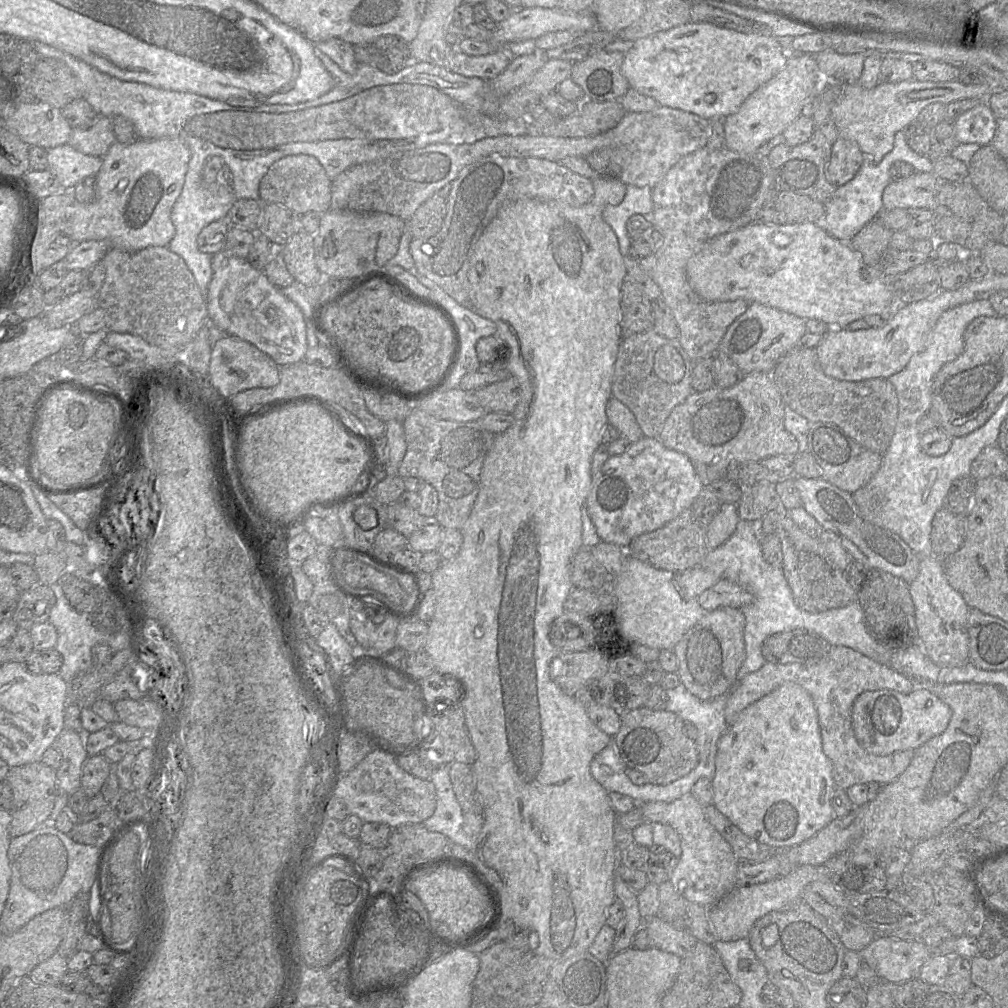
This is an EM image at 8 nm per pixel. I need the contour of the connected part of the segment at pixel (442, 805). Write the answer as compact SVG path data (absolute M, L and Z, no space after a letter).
M440 766L431 774L436 791L434 814L422 824L429 831L445 835L451 843L459 844L473 851L478 837L470 837L462 829L463 810L455 796L448 766Z

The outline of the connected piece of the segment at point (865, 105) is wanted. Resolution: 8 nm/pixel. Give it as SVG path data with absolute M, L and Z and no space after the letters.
M985 77L985 82L978 85L964 85L957 80L944 82L918 81L910 79L899 83L879 83L872 89L865 89L859 83L842 85L841 95L832 108L832 117L836 125L839 138L857 143L863 154L873 157L879 163L883 157L894 147L895 134L905 130L910 124L916 122L919 113L929 104L942 103L945 105L961 99L985 100L996 90L1003 90L993 85Z

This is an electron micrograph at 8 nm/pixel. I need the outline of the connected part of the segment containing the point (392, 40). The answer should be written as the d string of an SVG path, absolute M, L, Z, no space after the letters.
M382 35L363 43L368 53L368 64L393 74L408 64L408 44L398 36Z

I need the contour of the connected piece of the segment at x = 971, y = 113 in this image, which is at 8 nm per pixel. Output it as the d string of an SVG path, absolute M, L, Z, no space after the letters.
M986 101L962 113L954 122L954 136L958 144L990 144L997 126L997 120Z

